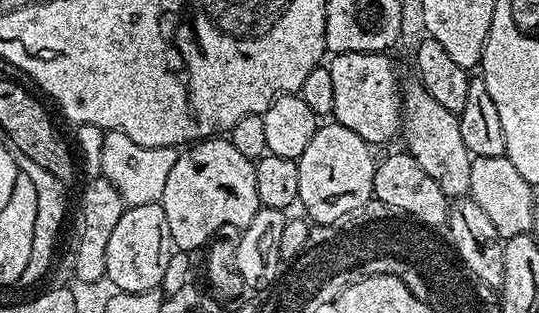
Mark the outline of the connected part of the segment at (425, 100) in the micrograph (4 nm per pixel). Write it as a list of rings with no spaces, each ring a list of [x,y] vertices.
[[[413,81],[403,91],[403,131],[407,153],[443,189],[450,200],[468,196],[471,185],[471,156],[467,145],[463,145],[463,133],[459,133],[459,118],[452,115],[420,82]]]

